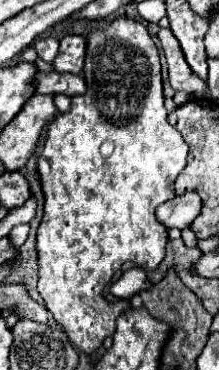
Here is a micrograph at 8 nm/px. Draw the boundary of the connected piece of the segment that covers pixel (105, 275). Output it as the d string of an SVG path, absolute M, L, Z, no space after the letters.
M118 16L114 18L106 28L102 30L90 30L86 34L86 60L84 60L84 70L82 76L86 80L86 92L82 96L72 96L72 106L68 112L58 114L46 132L46 142L44 148L38 156L38 166L36 172L40 176L40 184L42 184L42 192L44 192L44 218L38 226L38 240L36 240L36 252L38 252L38 292L46 302L46 308L50 310L50 314L54 316L54 320L64 328L64 332L68 334L68 338L72 340L72 344L90 354L94 352L98 346L102 346L104 338L110 336L110 328L108 328L108 320L114 316L114 308L112 306L130 306L130 302L122 300L122 302L108 302L102 296L102 290L106 284L110 284L114 272L124 264L124 262L134 262L140 268L158 268L158 264L164 260L166 254L166 242L168 242L168 230L164 228L164 224L160 224L156 220L156 208L166 202L172 200L174 194L174 180L180 174L180 170L184 170L186 166L186 156L188 156L188 144L182 140L180 132L168 124L166 116L166 108L164 108L164 94L162 94L162 78L160 78L160 58L158 58L158 48L152 40L152 36L148 34L148 30L128 18L128 16Z

